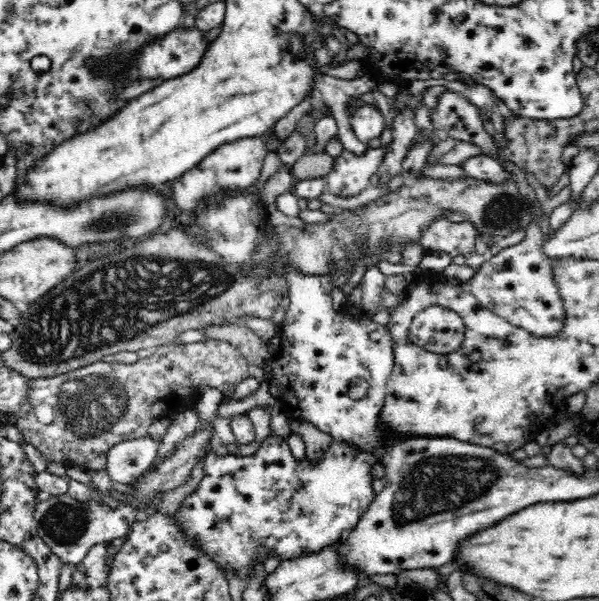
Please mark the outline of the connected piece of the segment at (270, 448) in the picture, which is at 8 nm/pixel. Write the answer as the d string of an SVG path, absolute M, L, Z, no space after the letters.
M271 434L251 456L209 453L203 461L204 476L198 487L186 496L171 517L187 537L199 541L201 549L217 562L220 570L233 569L244 580L257 562L263 564L271 555L281 562L303 554L317 554L325 545L339 541L355 528L376 495L371 487L374 478L369 474L375 462L380 463L376 454L340 440L330 444L317 464L311 464L306 457L297 461L291 455L287 437Z

